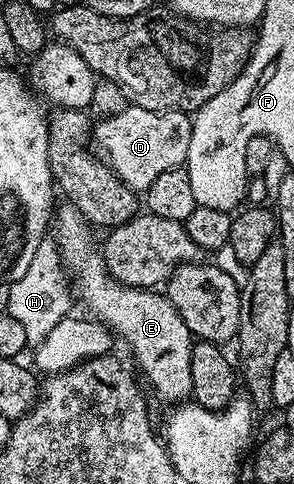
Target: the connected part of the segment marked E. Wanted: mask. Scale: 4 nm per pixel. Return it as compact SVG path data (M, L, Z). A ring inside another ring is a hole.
M73 207L59 208L56 213L57 242L67 258L74 257L78 270L72 273L72 285L76 297L86 304L91 318L107 327L119 329L130 344L130 353L142 368L150 385L166 401L182 403L192 391L192 347L195 338L188 331L184 319L172 307L172 303L161 292L154 289L137 289L115 280L97 252L90 253L90 241L82 234L84 218Z

